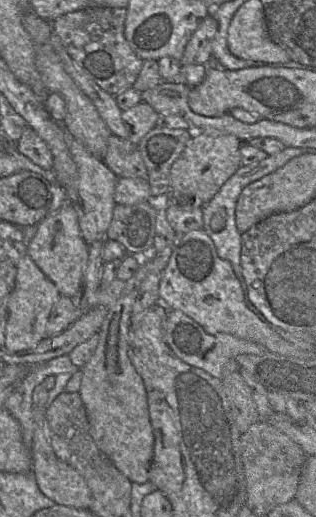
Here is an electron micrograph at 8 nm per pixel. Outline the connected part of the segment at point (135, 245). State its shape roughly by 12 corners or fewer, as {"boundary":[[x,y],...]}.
{"boundary":[[116,204],[107,239],[135,256],[154,252],[157,209]]}

